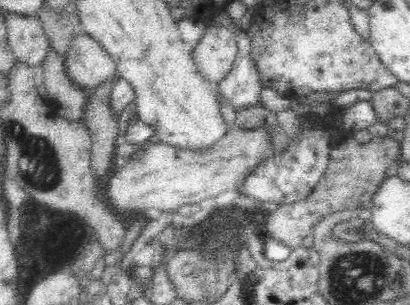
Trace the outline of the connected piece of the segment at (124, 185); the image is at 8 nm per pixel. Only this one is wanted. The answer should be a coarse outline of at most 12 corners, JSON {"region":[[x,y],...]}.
{"region":[[232,126],[208,150],[144,142],[115,167],[110,210],[154,216],[239,191],[275,152]]}

